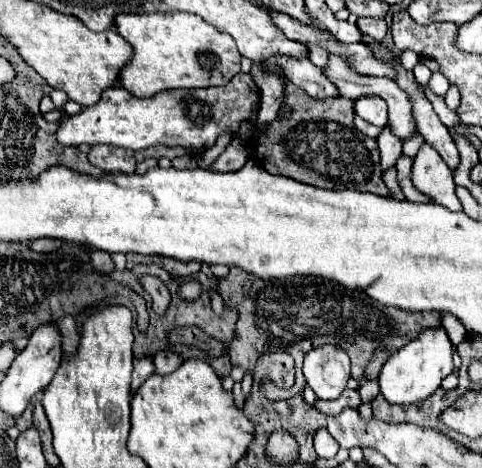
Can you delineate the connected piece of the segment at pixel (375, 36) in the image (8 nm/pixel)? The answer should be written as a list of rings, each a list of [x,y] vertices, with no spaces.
[[[361,17],[357,19],[357,27],[363,35],[371,37],[375,43],[383,43],[387,35],[387,23],[385,19],[373,19],[373,17]]]

